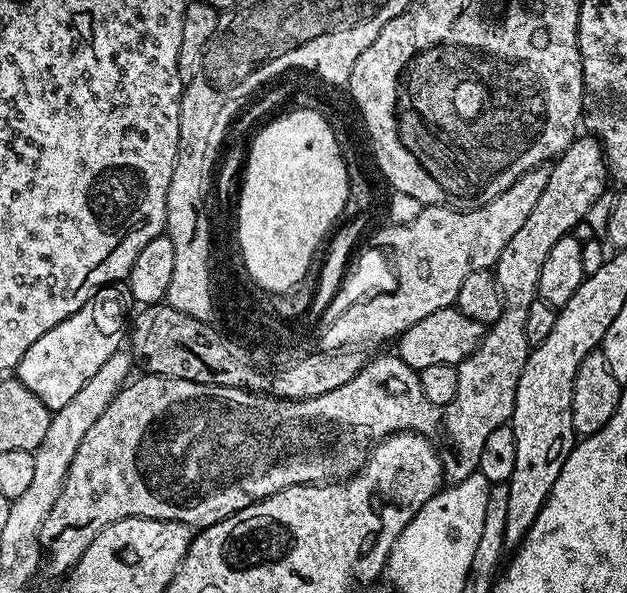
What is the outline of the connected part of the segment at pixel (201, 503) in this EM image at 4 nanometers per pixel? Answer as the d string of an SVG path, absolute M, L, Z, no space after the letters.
M591 135L577 136L570 147L555 158L548 171L546 187L542 195L538 195L538 203L534 203L534 211L530 211L526 223L514 231L514 239L510 239L510 243L502 247L502 255L498 255L494 272L504 306L493 325L487 326L479 347L456 365L458 395L454 395L450 403L429 405L426 395L422 395L419 372L398 355L372 357L354 379L342 387L304 400L280 400L244 388L203 385L152 373L141 375L137 381L132 379L125 384L106 411L98 415L94 427L86 431L82 443L78 443L62 491L40 528L41 542L52 541L60 552L61 563L71 567L78 563L82 551L94 543L94 535L118 519L141 517L177 521L193 527L213 525L286 487L351 478L359 470L366 451L393 433L421 433L438 447L443 476L452 483L466 479L479 470L486 439L498 431L498 427L511 422L518 379L522 379L530 352L526 318L530 315L530 303L538 299L542 263L546 263L550 247L554 247L558 239L569 236L575 230L572 228L595 207L596 200L604 193L604 184L609 181L606 150Z

